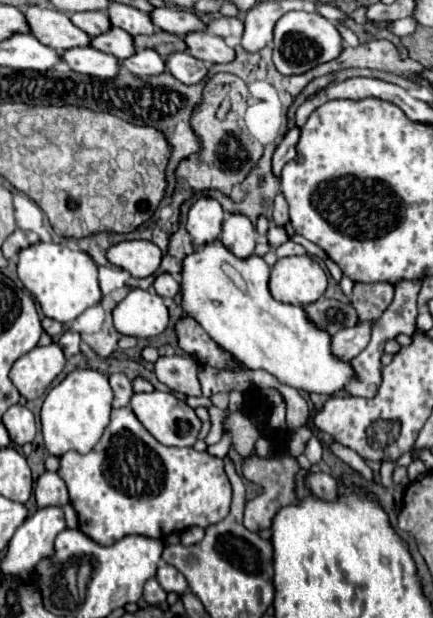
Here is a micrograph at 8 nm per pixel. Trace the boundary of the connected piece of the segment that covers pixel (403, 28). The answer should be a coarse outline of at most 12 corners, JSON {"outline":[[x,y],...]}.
{"outline":[[401,18],[391,22],[389,30],[397,36],[415,32],[415,18]]}

